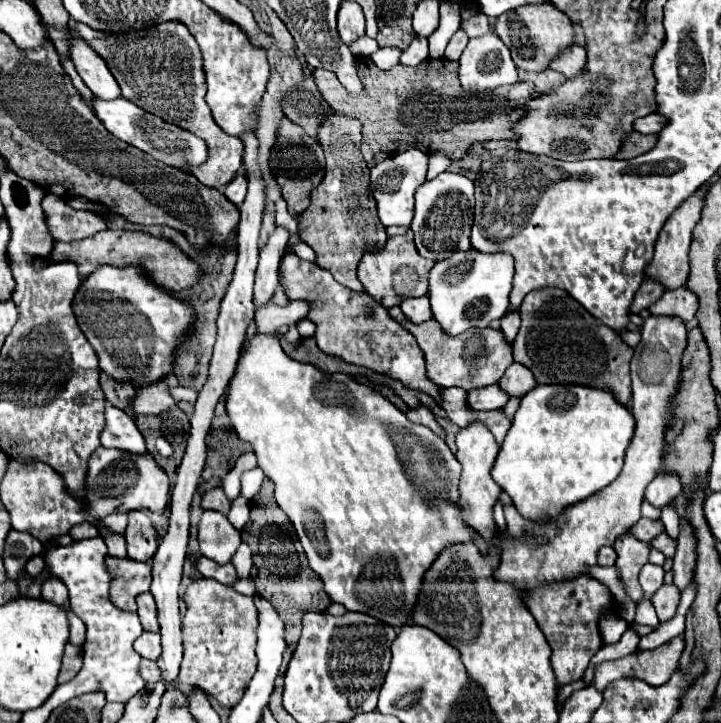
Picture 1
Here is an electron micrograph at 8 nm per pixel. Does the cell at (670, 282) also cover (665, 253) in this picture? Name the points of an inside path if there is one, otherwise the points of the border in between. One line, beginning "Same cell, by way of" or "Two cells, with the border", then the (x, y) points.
Same cell, by way of (672, 268)

